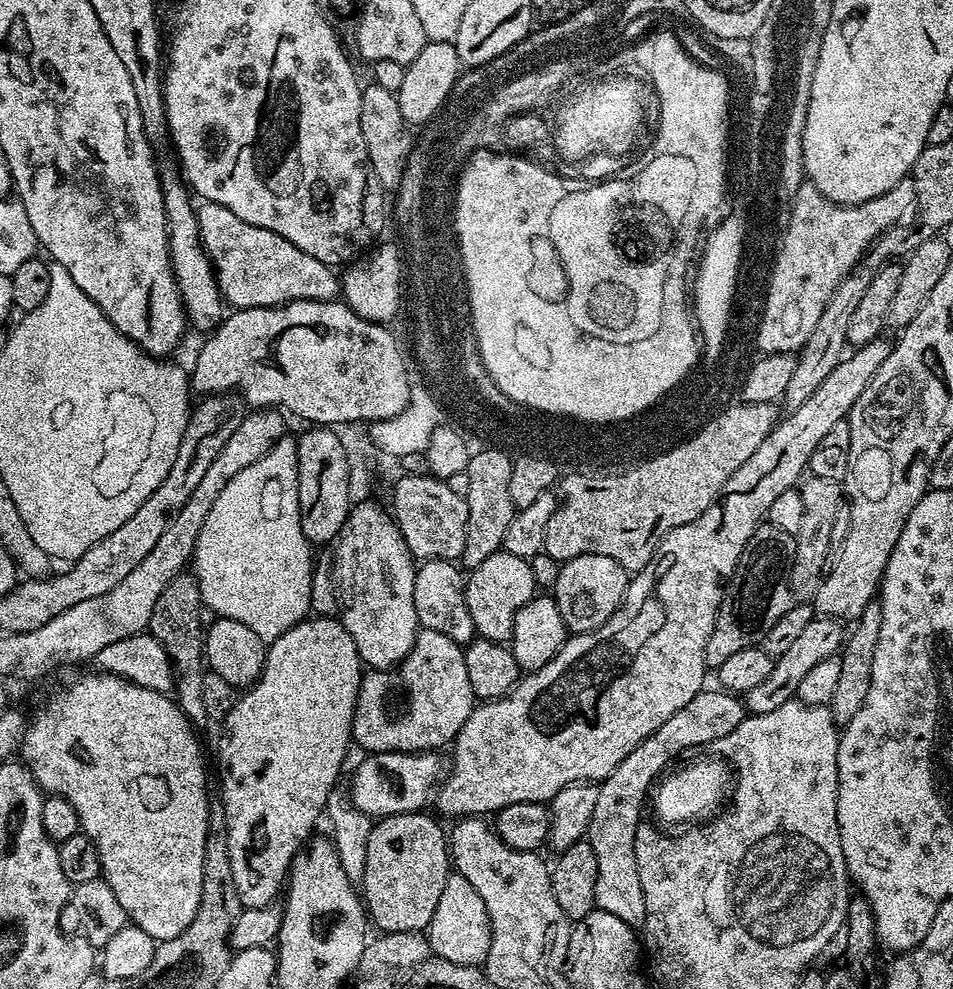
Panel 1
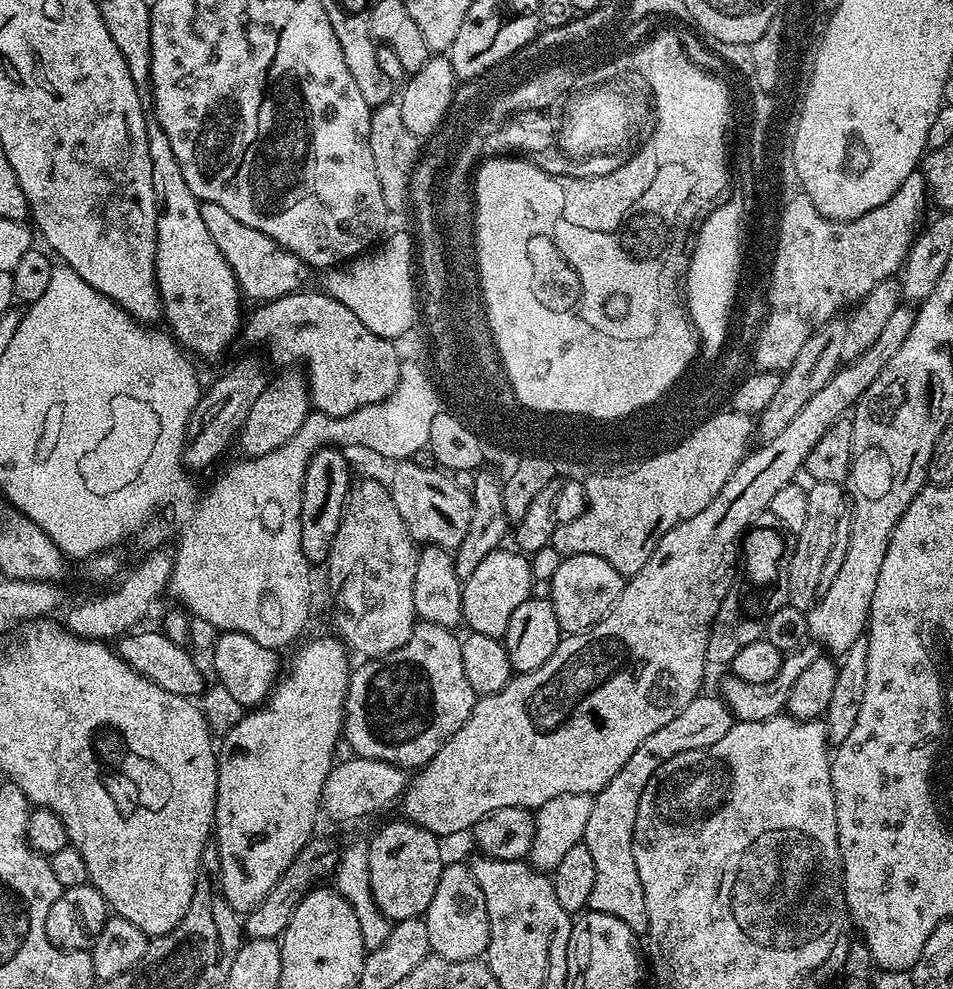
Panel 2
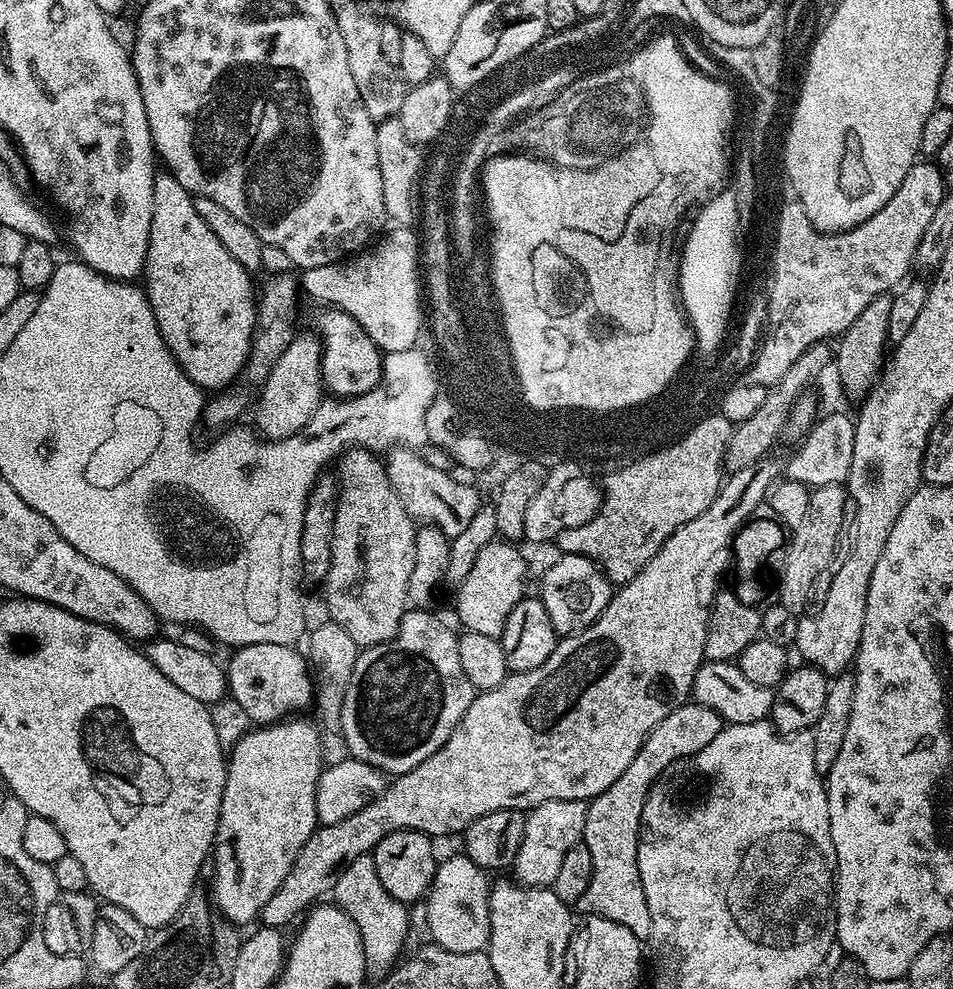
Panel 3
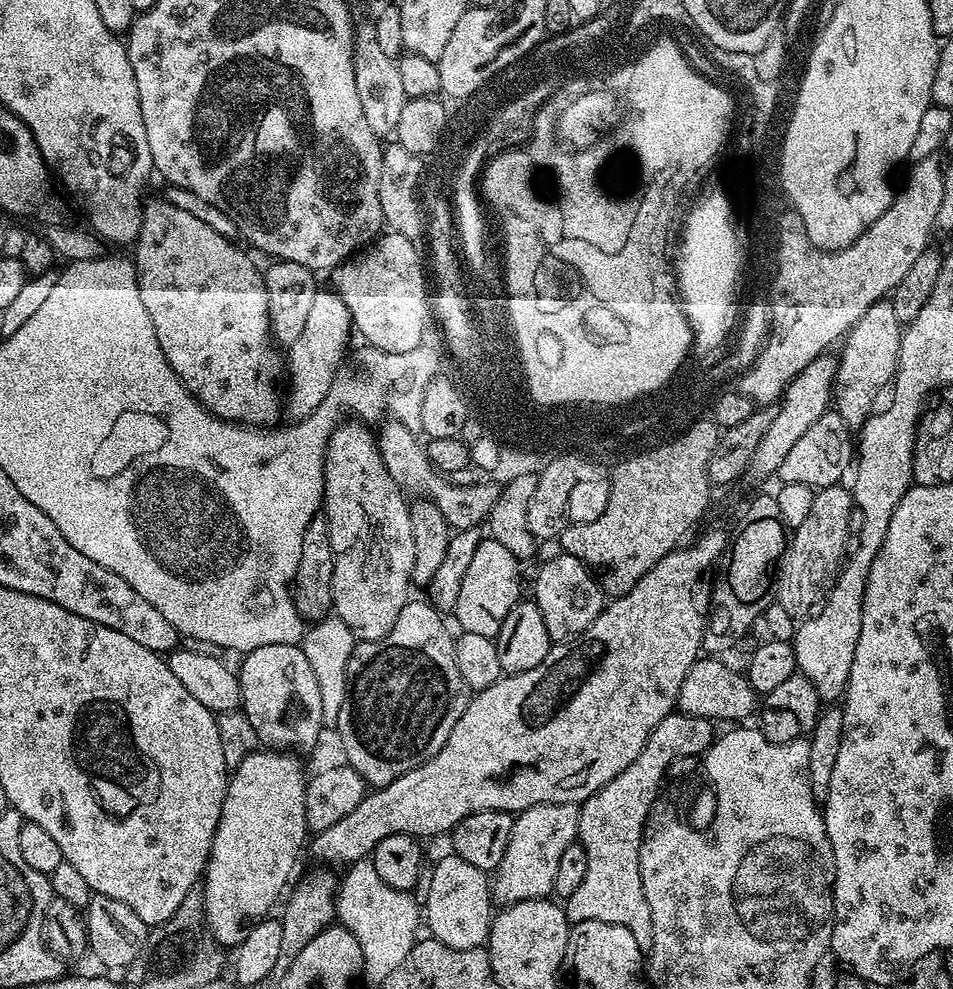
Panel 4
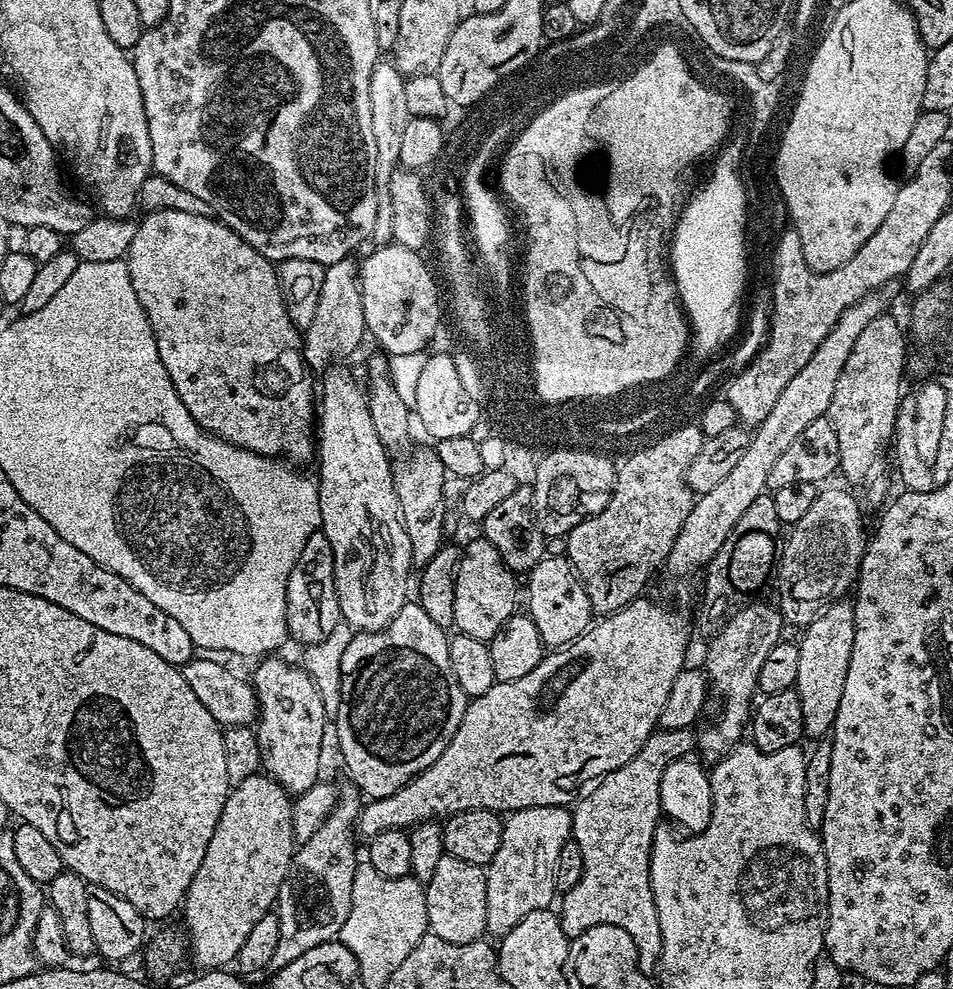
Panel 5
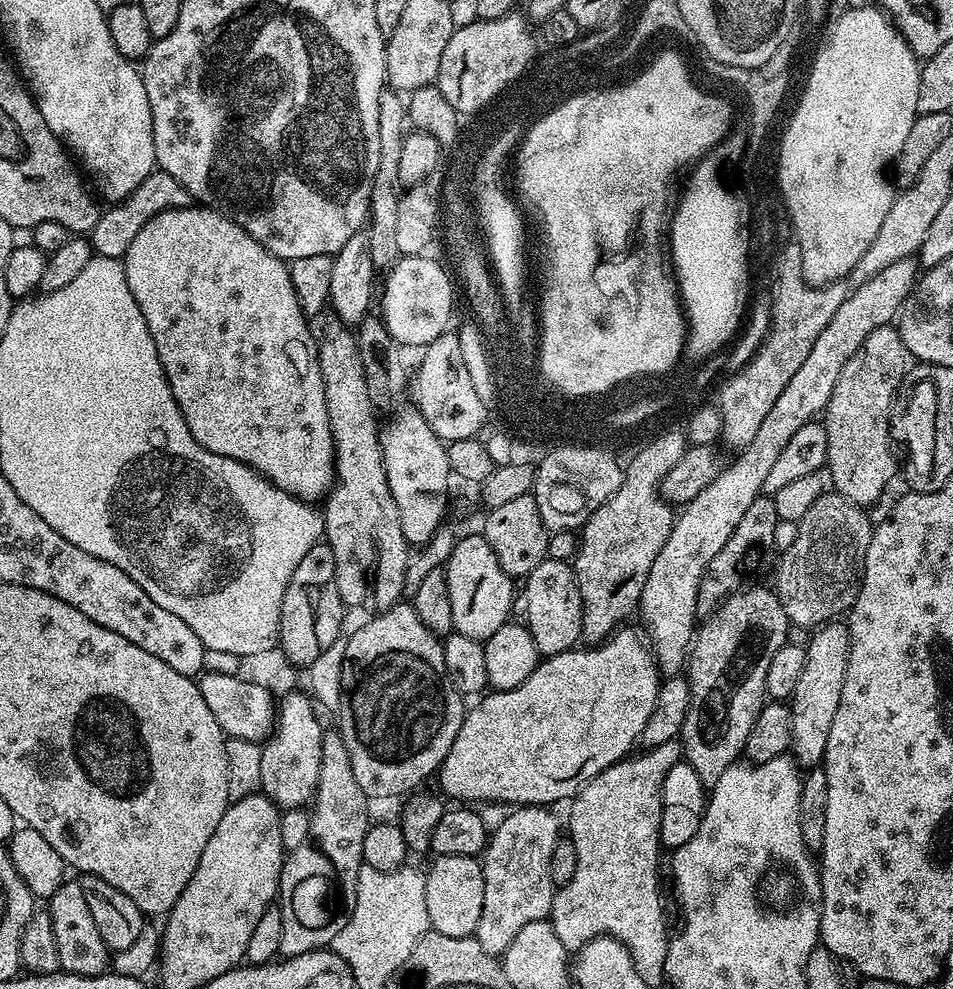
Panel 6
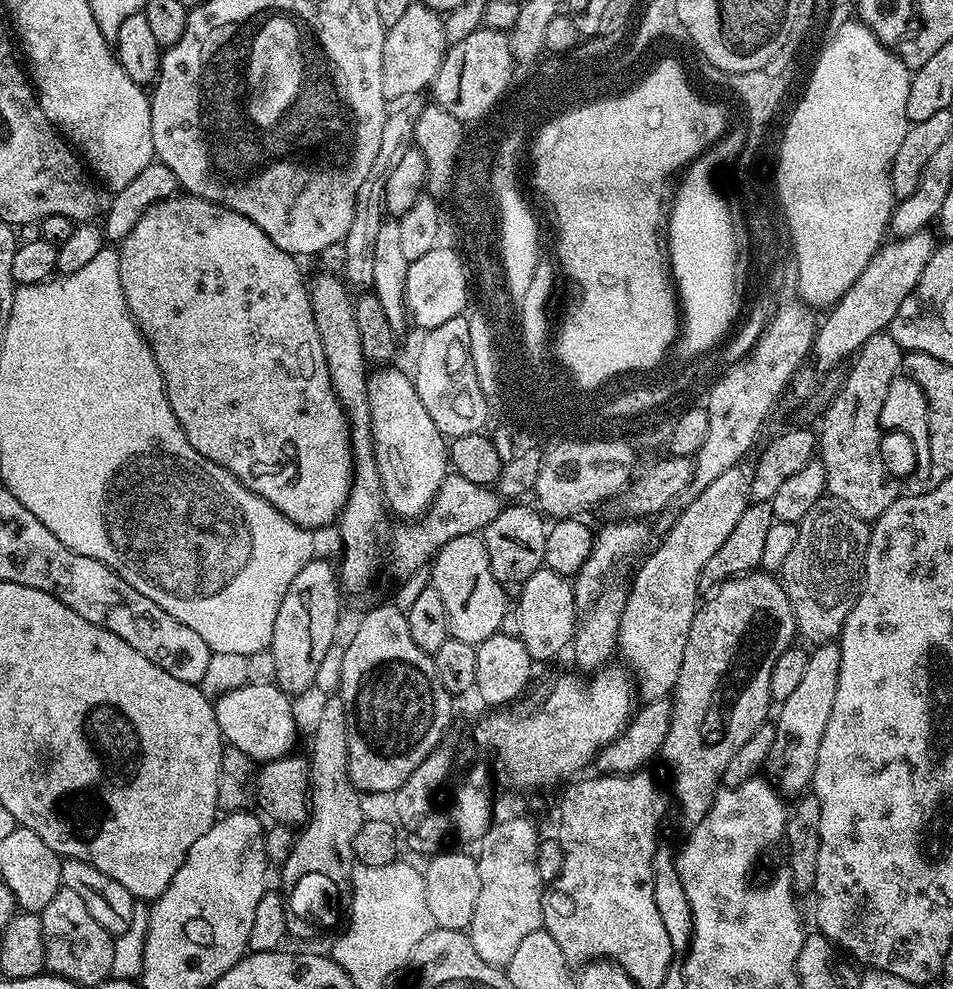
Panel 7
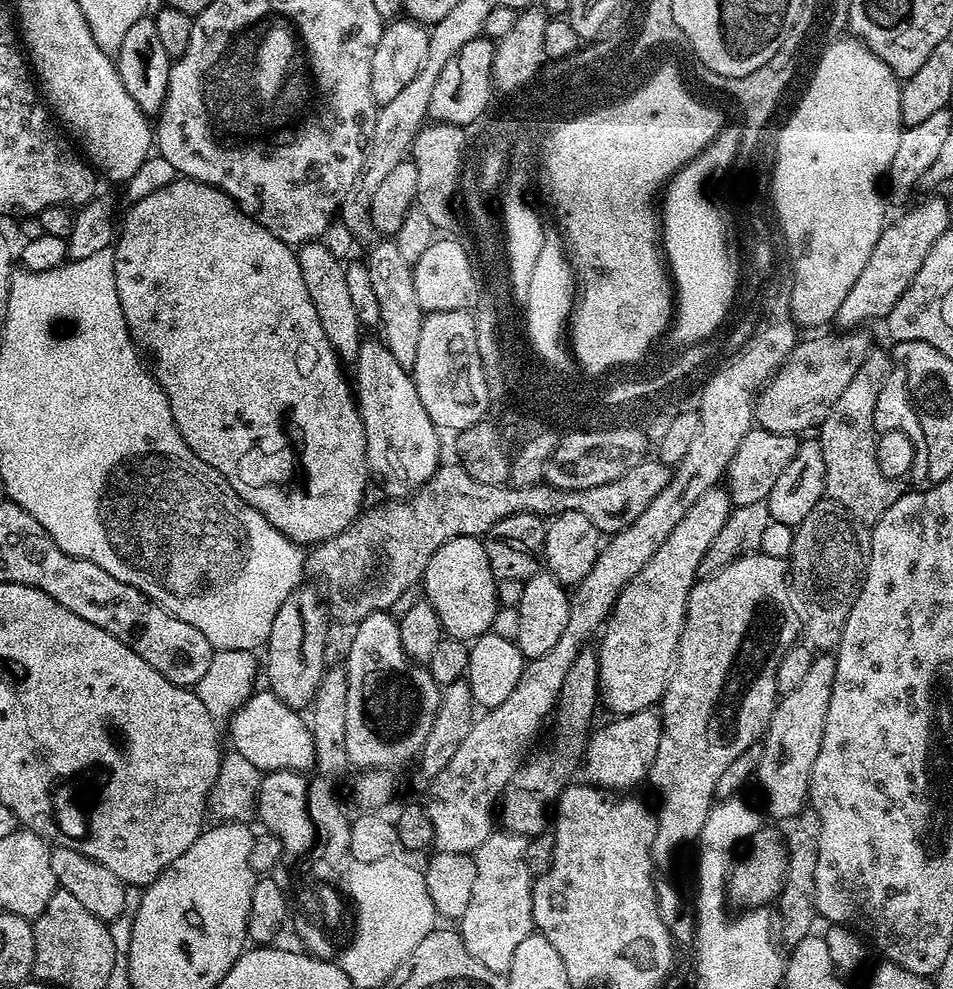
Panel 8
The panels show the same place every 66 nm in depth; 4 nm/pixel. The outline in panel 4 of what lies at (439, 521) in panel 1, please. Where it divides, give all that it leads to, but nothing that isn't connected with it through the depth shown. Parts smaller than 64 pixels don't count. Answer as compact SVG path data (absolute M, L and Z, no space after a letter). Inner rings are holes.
M388 418L379 425L378 443L382 462L386 462L386 470L390 470L390 478L405 493L415 494L417 497L434 502L438 510L442 510L442 518L453 530L461 532L467 528L480 528L487 521L490 510L494 510L494 502L498 502L501 485L482 484L475 482L469 488L456 486L451 479L445 478L436 471L430 462L428 449L422 443L421 437L415 431L405 426L401 421Z

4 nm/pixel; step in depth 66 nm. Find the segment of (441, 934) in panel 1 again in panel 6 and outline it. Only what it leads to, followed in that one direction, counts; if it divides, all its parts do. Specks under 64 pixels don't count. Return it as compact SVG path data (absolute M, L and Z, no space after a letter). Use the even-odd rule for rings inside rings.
M436 856L433 864L426 868L426 914L431 931L450 934L450 938L471 936L482 918L482 898L484 897L483 866L474 856Z

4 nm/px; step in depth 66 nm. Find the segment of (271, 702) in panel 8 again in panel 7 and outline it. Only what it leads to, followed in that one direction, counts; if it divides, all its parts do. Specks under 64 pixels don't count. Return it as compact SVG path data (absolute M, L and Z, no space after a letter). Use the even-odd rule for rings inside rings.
M247 682L238 689L219 693L215 697L214 707L221 737L255 762L267 762L289 755L296 744L296 716L288 700L291 700L289 693L275 682Z

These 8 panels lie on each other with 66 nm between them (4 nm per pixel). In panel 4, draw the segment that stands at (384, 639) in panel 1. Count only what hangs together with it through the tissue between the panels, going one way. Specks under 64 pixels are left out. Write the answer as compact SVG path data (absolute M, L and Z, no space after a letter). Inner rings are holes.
M363 422L348 423L336 425L324 455L322 515L328 520L328 537L334 550L332 606L335 616L346 622L357 641L377 640L394 630L402 606L410 599L408 588L413 587L410 504L390 478L386 462L382 462L373 429Z

